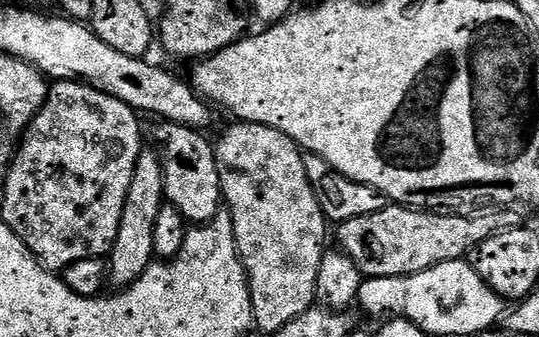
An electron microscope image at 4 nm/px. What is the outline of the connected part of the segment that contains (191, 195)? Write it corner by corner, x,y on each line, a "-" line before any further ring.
161,123
158,126
156,144
161,155
166,202
174,205
185,216
186,222
194,226
210,224
223,209
214,142
209,142
202,130
189,125

